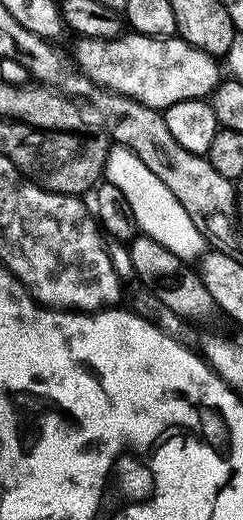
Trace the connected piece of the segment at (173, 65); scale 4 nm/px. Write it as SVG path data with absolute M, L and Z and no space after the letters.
M124 32L118 38L77 37L75 41L76 60L74 59L74 66L76 70L91 80L93 86L101 86L104 90L112 91L113 94L125 94L138 100L138 104L146 104L161 112L182 100L207 99L222 81L221 63L217 59L211 58L206 52L194 48L188 42L183 42L178 36L155 38L135 32Z

